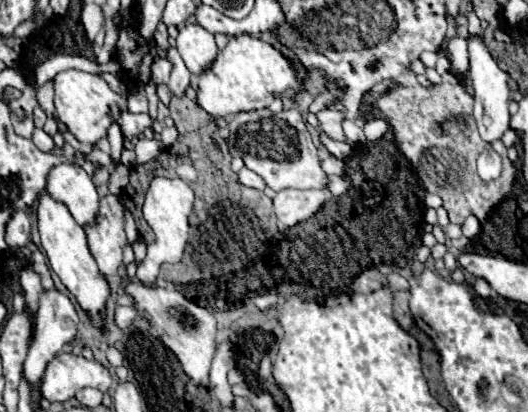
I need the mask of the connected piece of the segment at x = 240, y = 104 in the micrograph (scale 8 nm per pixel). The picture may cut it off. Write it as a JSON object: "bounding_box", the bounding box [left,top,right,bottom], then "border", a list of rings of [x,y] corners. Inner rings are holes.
{"bounding_box":[195,34,297,118],"border":[[[249,34],[229,38],[227,46],[219,50],[217,58],[207,70],[195,78],[197,106],[213,118],[227,118],[243,110],[267,108],[273,98],[289,98],[297,94],[297,78],[287,58],[283,58],[271,44]]]}

